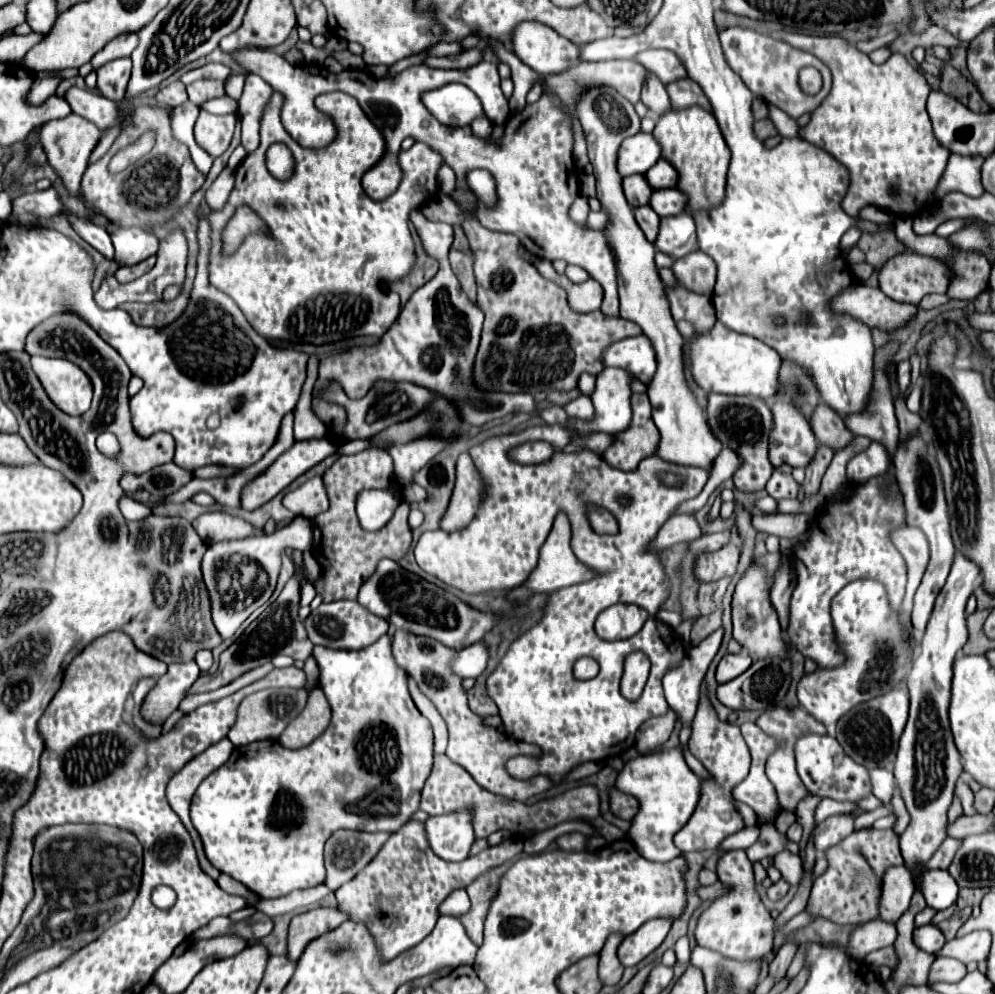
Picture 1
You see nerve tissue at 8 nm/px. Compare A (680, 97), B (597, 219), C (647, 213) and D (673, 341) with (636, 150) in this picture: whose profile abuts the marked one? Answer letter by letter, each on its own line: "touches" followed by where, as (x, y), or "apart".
A: apart
B: apart
C: apart
D: touches (619, 150)

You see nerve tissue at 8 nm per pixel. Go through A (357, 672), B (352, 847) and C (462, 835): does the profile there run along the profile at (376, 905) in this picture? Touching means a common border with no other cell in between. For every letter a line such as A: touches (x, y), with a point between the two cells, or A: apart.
A: touches (401, 827)
B: touches (363, 866)
C: touches (436, 853)

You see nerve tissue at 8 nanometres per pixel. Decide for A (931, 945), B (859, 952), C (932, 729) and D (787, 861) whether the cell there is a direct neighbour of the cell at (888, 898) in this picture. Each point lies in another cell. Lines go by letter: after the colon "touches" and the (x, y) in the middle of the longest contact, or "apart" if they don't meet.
A: apart
B: touches (887, 921)
C: touches (909, 868)
D: apart

